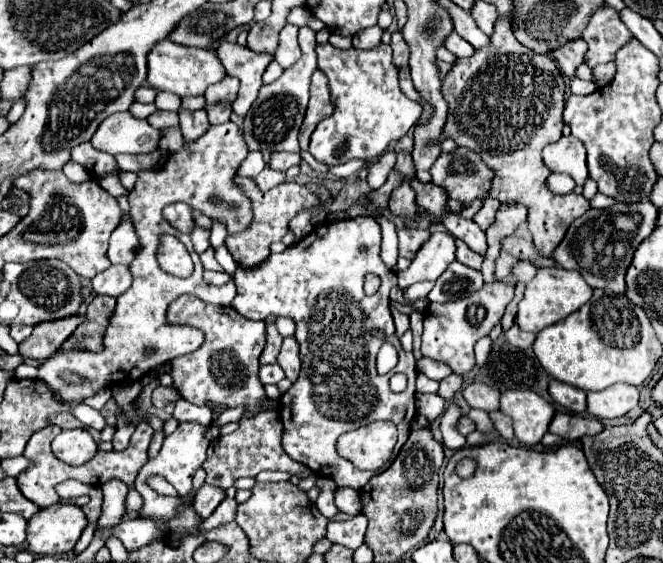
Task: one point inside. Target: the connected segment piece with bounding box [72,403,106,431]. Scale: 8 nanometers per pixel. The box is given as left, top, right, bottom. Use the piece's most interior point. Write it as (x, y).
(90, 417)

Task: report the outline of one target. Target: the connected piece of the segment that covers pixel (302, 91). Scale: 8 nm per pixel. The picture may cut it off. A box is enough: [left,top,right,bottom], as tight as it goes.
[244,27,316,153]

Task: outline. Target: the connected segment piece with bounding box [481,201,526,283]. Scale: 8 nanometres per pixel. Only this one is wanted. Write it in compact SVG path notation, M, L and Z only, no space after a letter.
M514 201L501 204L500 211L496 213L496 221L486 231L488 249L481 267L481 273L486 283L495 281L495 261L500 254L502 237L513 233L524 221L526 221L526 207L524 205L514 203Z

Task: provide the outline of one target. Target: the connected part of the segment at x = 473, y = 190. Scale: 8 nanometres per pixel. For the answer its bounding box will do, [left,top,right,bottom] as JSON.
[430,147,494,201]

